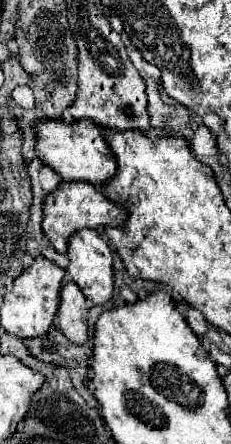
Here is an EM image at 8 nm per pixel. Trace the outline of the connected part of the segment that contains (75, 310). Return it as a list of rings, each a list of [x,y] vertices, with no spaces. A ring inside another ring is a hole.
[[[65,281],[61,287],[61,301],[57,309],[59,331],[73,343],[83,345],[87,341],[87,301],[73,281]]]

